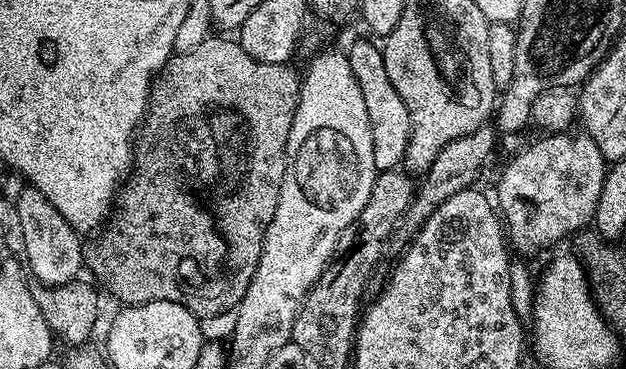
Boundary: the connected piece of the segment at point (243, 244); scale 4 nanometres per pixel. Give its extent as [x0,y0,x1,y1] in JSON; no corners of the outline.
[87,34,301,318]

